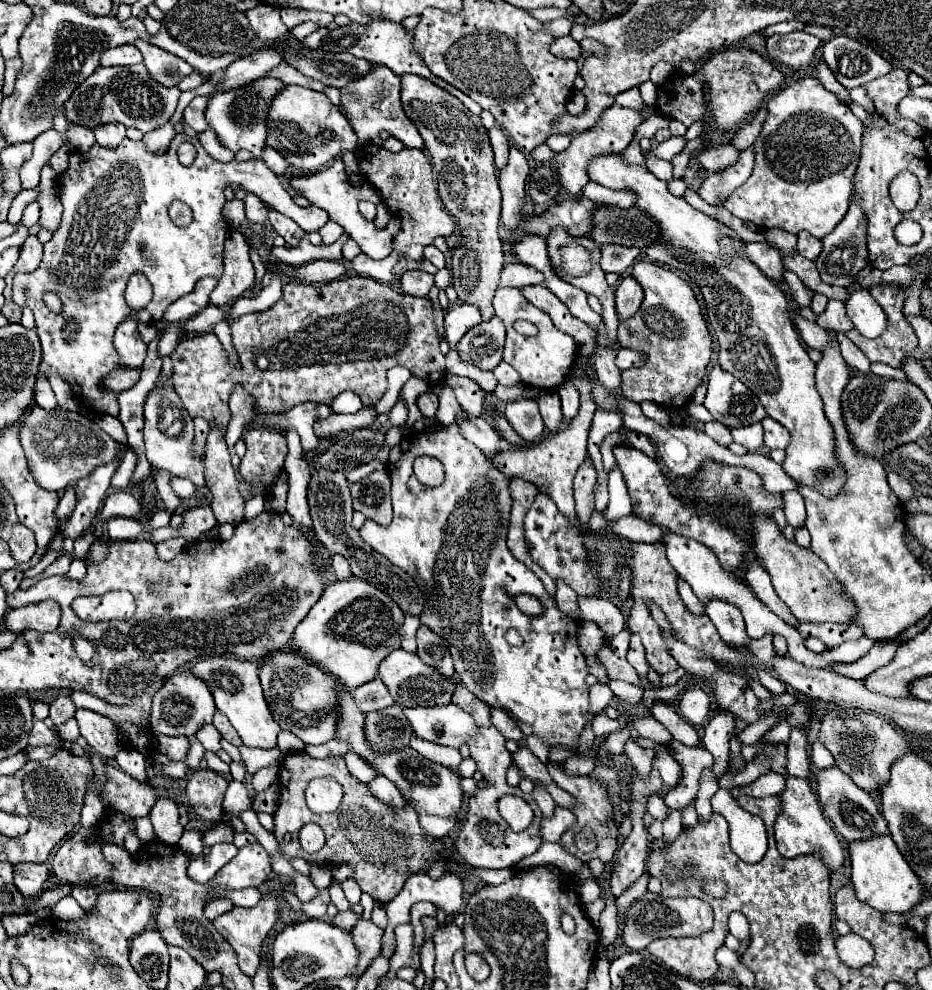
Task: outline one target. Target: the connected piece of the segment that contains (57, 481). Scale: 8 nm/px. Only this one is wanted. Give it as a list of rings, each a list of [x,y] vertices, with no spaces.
[[[34,405],[28,413],[28,419],[24,419],[20,429],[20,443],[24,447],[24,455],[28,455],[28,467],[36,483],[56,493],[72,487],[82,477],[88,477],[98,465],[112,461],[120,449],[118,441],[114,441],[82,413],[64,411],[62,407],[44,411],[40,405]]]

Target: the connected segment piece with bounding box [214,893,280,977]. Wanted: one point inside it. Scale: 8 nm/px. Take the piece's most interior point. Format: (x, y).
(245, 929)

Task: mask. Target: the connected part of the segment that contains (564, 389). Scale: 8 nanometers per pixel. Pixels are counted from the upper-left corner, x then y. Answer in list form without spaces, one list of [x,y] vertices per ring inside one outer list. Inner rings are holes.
[[[566,382],[558,389],[560,393],[560,399],[562,399],[562,413],[564,413],[564,419],[570,421],[578,415],[578,407],[580,407],[580,396],[571,382]]]

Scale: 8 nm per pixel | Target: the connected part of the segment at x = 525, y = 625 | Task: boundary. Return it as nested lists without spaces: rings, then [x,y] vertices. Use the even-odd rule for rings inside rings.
[[[456,425],[434,433],[412,433],[402,439],[390,449],[388,473],[392,479],[392,523],[382,527],[375,521],[364,521],[360,529],[364,543],[384,555],[390,563],[408,571],[416,583],[428,591],[430,609],[420,615],[420,621],[446,641],[454,659],[456,677],[468,691],[490,707],[506,709],[518,719],[516,723],[524,735],[538,735],[550,747],[564,745],[576,751],[580,733],[590,723],[590,687],[586,685],[588,665],[576,643],[578,623],[558,611],[554,597],[548,597],[540,579],[528,571],[524,563],[514,559],[506,547],[512,507],[508,477],[494,469],[490,459],[486,459],[476,445],[466,441]],[[420,455],[430,455],[442,461],[446,481],[440,487],[426,487],[416,479],[412,463]],[[520,593],[534,595],[544,605],[542,615],[532,619],[524,615],[514,603],[514,595]]]

